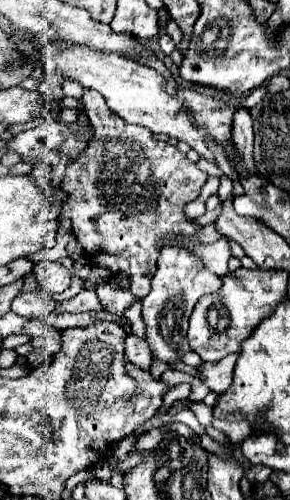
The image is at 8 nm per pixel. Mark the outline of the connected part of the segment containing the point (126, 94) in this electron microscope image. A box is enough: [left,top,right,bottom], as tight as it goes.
[37,44,267,176]

